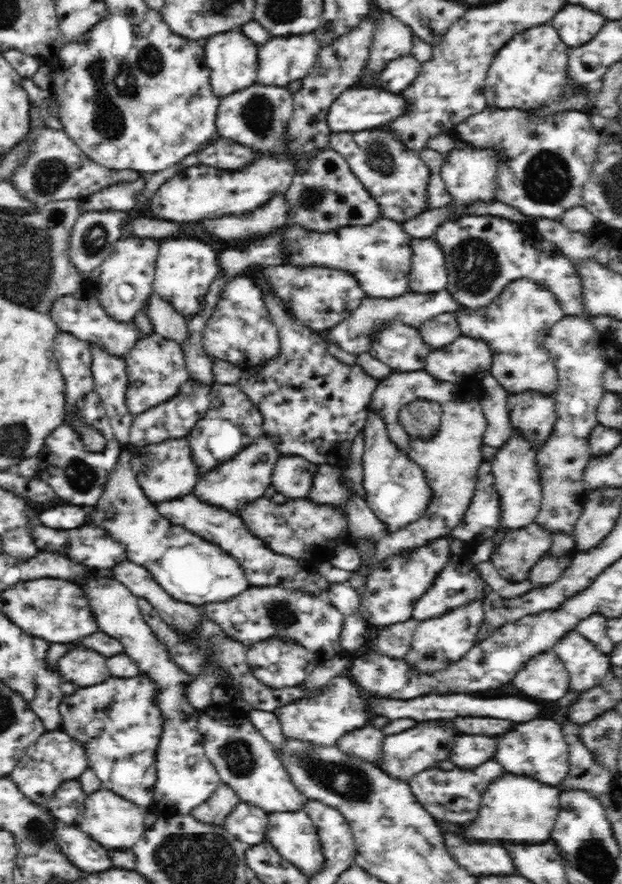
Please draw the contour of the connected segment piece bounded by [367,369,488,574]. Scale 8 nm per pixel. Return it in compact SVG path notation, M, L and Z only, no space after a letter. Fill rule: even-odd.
M424 369L410 372L393 372L390 376L383 378L379 381L379 385L375 388L374 394L371 396L371 403L369 404L370 410L378 413L378 417L384 421L386 430L390 440L393 440L399 449L402 449L414 462L420 465L422 471L425 472L426 480L429 481L430 491L433 492L430 498L429 508L427 512L413 524L408 524L402 530L394 531L393 533L386 534L378 539L378 544L374 549L373 559L367 566L367 572L371 572L376 568L376 564L381 564L389 556L402 554L408 550L426 547L432 540L448 536L449 532L458 527L462 523L466 510L469 508L472 496L474 496L475 486L477 483L477 474L481 464L485 461L482 457L482 446L484 432L488 423L484 412L482 411L481 395L475 391L469 390L463 384L454 384L446 381L439 381L434 379L430 373ZM416 400L432 400L438 402L442 407L441 425L438 433L425 441L413 441L410 439L402 426L399 425L397 416L400 408L404 404L415 402Z

